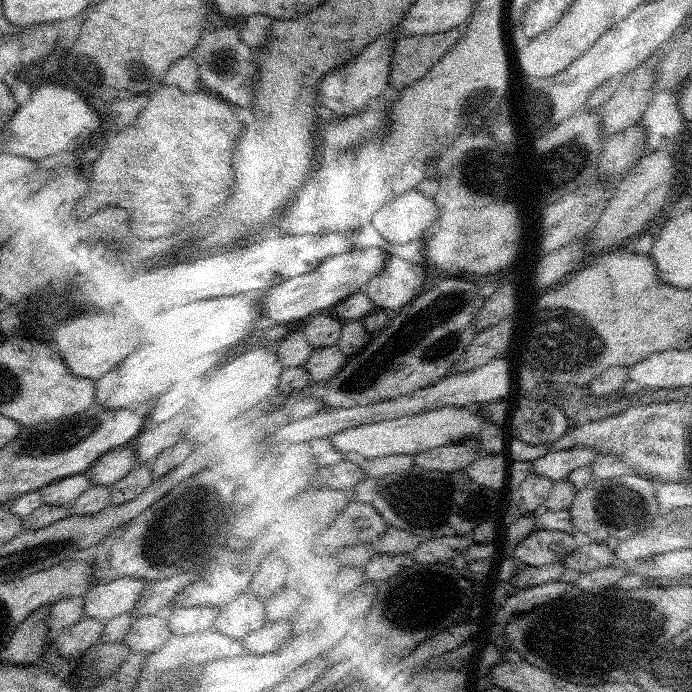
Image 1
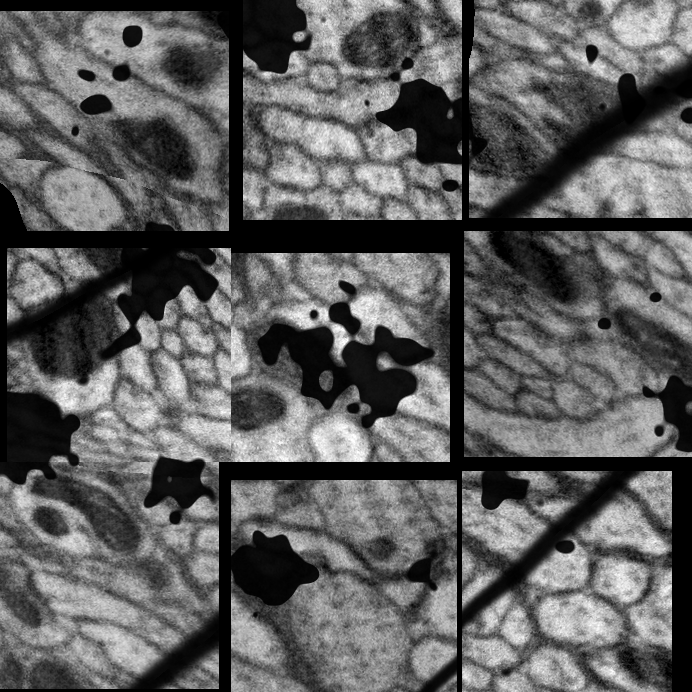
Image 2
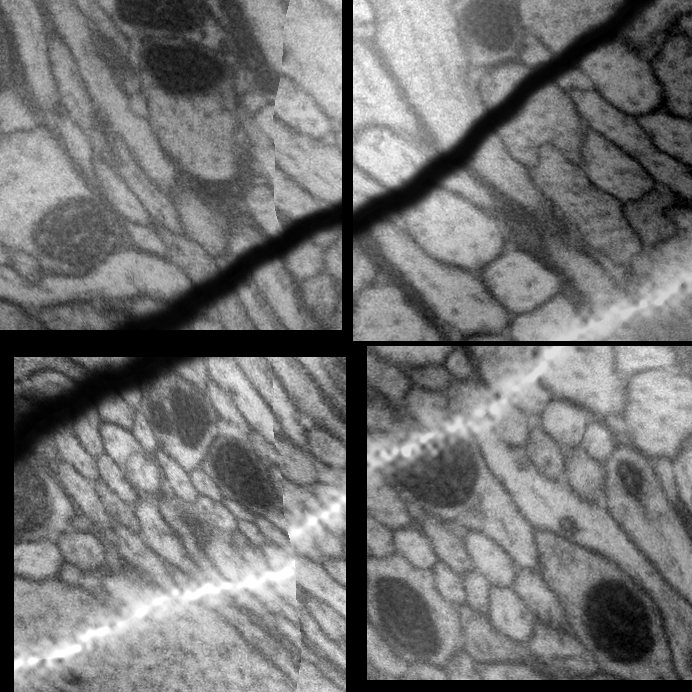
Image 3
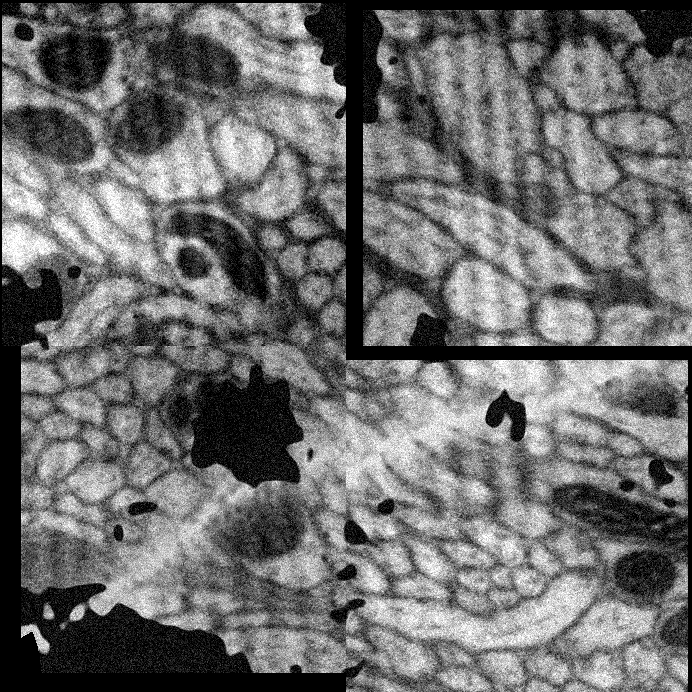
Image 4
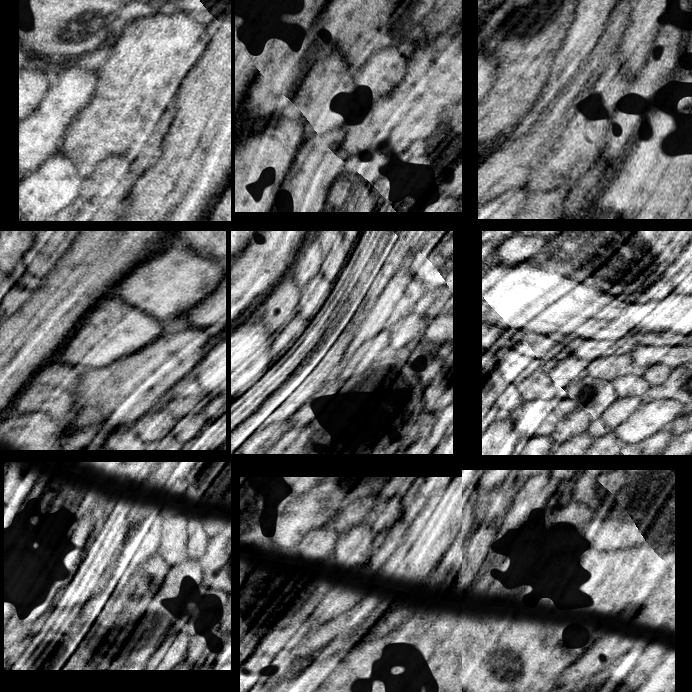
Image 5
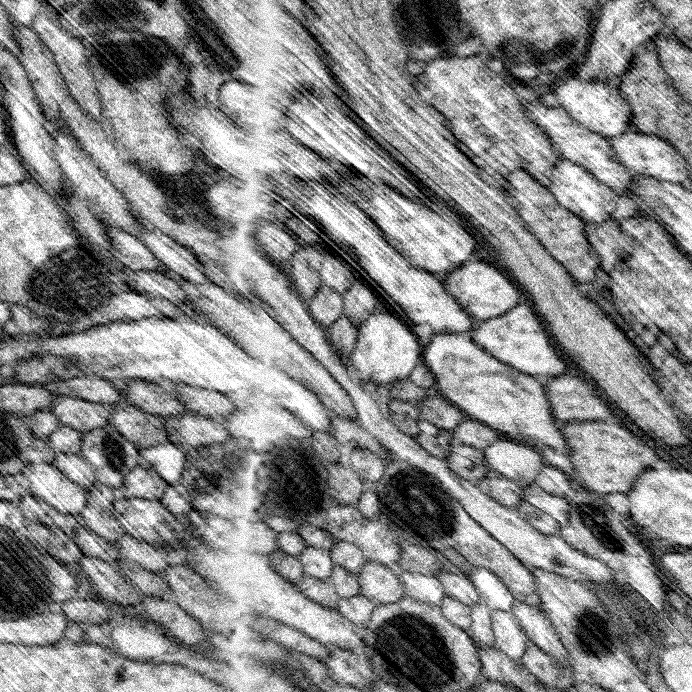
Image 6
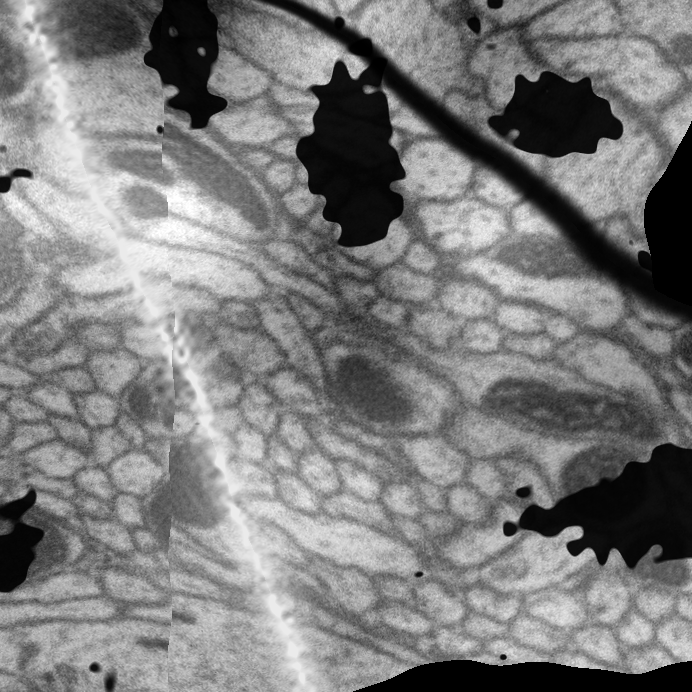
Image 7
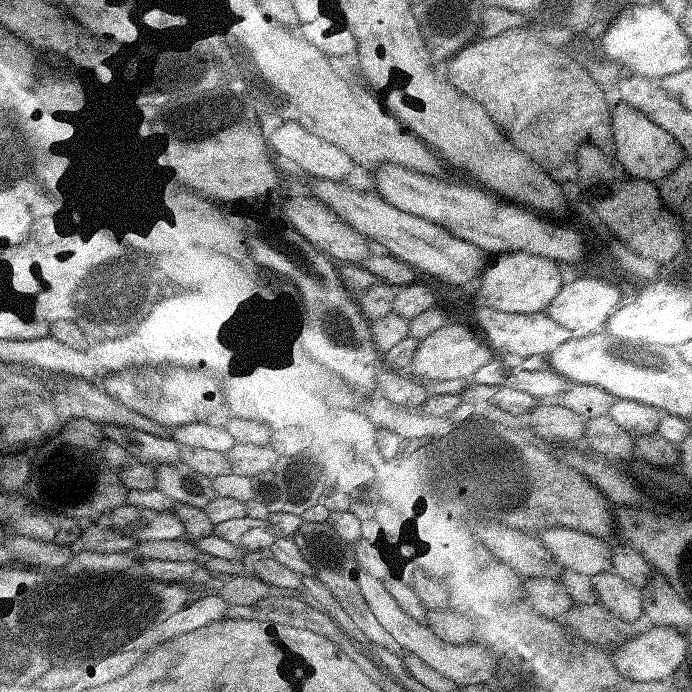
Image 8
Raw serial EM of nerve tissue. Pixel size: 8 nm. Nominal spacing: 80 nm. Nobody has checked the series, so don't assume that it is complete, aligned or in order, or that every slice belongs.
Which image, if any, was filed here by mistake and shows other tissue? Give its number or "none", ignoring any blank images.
none

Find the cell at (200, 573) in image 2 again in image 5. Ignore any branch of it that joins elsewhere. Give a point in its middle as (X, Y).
(315, 295)

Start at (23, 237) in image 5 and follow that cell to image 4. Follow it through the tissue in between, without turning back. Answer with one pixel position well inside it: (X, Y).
(636, 198)

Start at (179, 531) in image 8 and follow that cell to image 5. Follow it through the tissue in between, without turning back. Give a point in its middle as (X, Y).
(652, 417)

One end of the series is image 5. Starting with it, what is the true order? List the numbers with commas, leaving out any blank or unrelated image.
5, 6, 3, 8, 1, 7, 4, 2

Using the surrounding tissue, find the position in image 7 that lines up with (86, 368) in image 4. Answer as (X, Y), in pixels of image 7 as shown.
(36, 356)

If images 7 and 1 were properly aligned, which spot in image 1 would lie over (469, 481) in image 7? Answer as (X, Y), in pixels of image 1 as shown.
(87, 610)

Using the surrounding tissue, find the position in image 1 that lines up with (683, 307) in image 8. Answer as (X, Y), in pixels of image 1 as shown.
(30, 380)

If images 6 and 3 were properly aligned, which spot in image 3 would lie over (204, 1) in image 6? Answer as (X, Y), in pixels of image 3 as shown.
(249, 19)

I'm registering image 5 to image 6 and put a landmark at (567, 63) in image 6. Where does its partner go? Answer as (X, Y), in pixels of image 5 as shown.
(32, 43)

